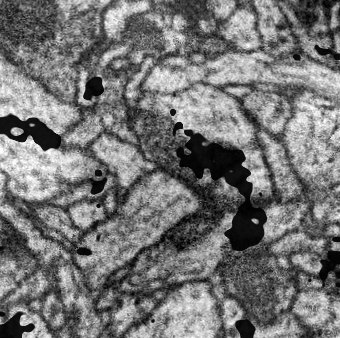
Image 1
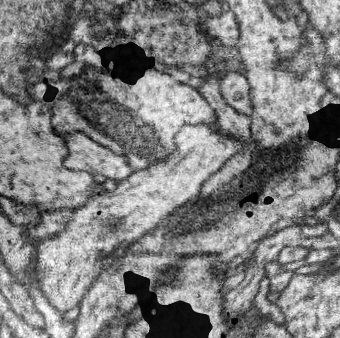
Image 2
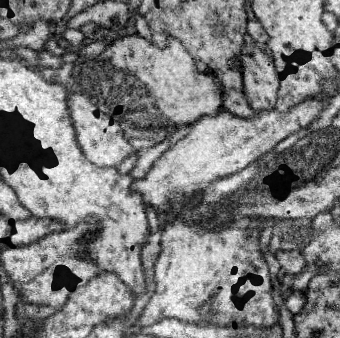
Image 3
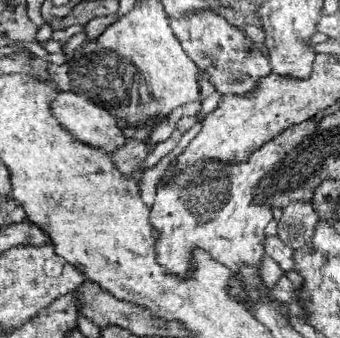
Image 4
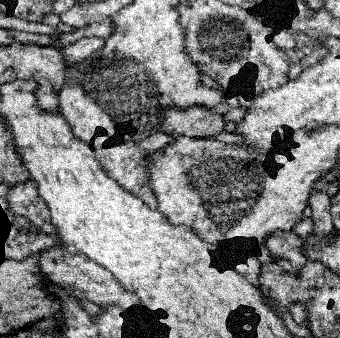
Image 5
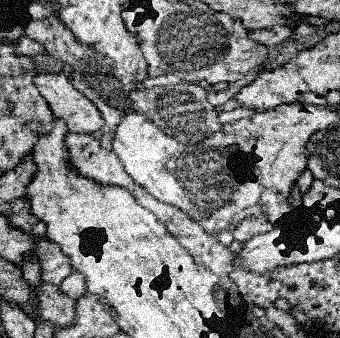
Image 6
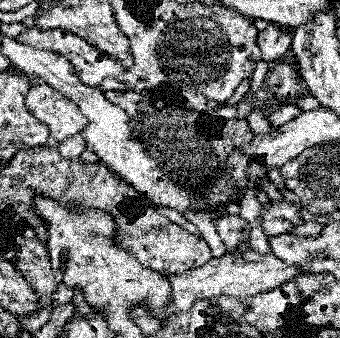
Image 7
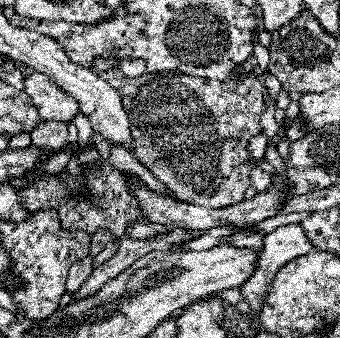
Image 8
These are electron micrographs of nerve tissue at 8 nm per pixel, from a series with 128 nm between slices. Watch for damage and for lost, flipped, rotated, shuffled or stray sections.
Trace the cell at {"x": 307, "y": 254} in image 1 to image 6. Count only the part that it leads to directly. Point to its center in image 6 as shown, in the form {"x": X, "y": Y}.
{"x": 254, "y": 225}

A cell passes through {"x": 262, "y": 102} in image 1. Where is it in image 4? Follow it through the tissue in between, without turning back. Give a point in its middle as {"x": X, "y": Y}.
{"x": 223, "y": 53}

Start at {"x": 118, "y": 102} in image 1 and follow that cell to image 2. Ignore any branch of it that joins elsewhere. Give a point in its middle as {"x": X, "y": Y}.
{"x": 66, "y": 120}

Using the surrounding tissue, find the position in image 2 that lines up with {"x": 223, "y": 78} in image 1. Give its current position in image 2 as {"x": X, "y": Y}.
{"x": 199, "y": 77}

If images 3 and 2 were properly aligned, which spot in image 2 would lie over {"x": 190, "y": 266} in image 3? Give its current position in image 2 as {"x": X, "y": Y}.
{"x": 182, "y": 276}

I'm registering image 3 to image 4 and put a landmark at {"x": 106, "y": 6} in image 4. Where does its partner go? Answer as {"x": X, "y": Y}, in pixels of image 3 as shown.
{"x": 101, "y": 9}

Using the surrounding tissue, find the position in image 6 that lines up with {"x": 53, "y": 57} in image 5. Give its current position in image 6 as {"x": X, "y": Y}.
{"x": 29, "y": 52}

